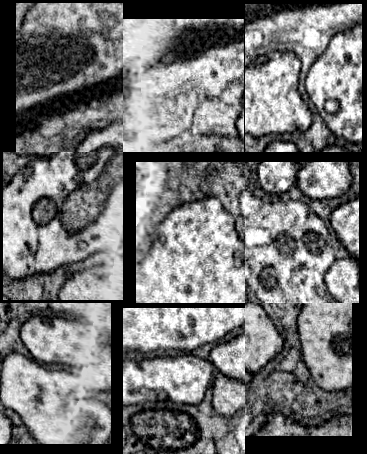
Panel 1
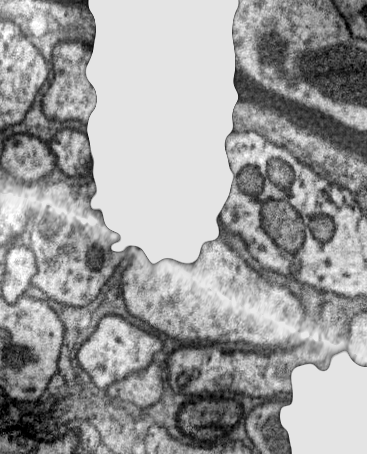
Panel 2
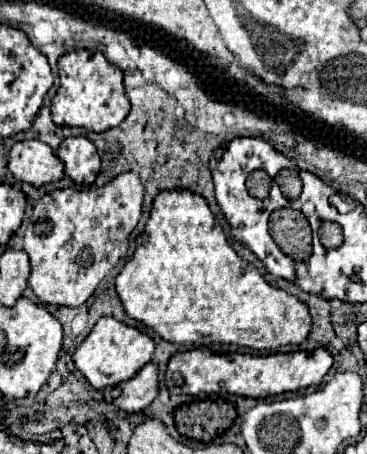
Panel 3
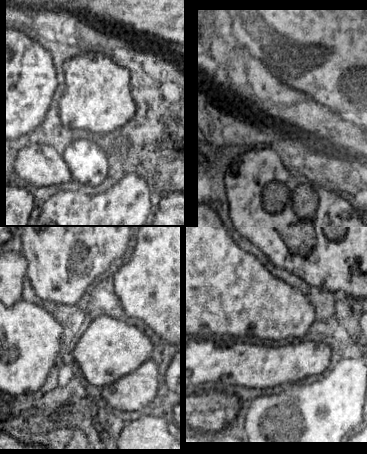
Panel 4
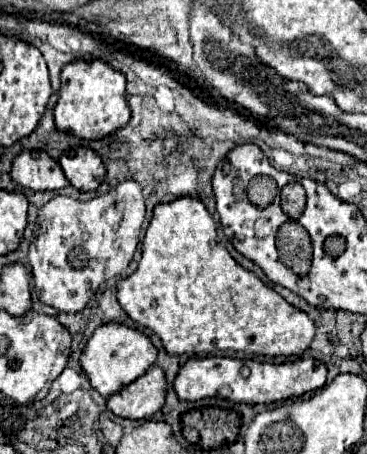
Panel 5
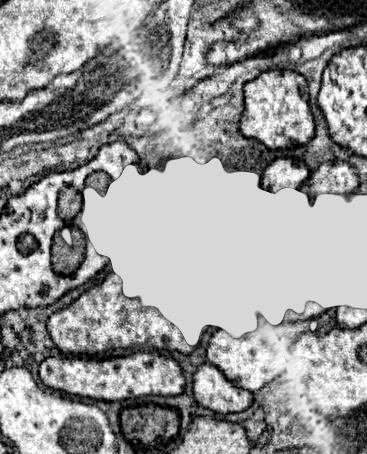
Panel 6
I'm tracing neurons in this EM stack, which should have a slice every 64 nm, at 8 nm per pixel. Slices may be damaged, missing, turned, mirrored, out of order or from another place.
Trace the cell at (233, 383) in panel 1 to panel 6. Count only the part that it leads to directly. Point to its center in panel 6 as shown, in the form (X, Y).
(212, 391)

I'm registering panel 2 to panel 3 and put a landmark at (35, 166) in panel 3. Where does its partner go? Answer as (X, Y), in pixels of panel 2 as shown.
(28, 164)

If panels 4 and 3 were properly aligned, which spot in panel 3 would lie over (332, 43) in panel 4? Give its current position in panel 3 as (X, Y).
(318, 34)

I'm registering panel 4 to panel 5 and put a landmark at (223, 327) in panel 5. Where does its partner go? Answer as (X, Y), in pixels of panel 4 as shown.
(225, 314)

